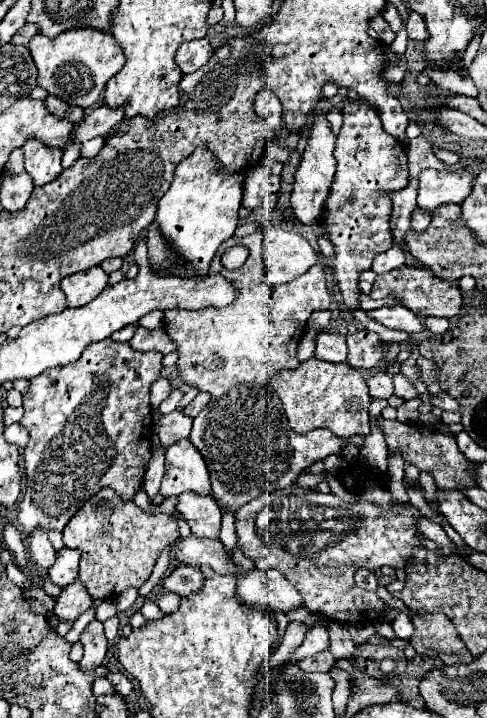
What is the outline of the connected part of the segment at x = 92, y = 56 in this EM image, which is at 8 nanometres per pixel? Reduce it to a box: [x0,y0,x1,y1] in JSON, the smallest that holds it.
[27,28,125,108]

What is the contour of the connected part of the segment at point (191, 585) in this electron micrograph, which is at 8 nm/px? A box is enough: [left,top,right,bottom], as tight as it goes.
[163,566,203,598]

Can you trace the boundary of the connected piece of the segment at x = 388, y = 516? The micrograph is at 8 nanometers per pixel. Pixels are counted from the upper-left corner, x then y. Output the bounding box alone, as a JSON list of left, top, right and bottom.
[235,488,423,624]

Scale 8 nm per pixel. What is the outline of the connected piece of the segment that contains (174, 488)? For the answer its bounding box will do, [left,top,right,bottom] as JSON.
[161,438,211,498]

